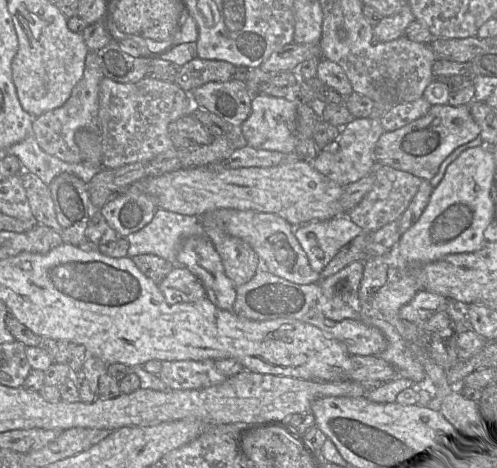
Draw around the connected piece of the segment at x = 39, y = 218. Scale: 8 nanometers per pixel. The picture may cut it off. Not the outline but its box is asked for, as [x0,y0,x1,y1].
[17,168,62,235]

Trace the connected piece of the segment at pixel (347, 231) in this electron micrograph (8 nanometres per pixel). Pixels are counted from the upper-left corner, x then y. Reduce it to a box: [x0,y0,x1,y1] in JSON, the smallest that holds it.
[294,215,362,273]

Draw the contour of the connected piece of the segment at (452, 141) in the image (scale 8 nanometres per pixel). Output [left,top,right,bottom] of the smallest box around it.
[374,105,480,181]

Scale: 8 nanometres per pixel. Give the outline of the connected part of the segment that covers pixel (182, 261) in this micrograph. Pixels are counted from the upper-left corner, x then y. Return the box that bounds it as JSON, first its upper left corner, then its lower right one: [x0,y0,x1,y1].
[177,235,236,311]

